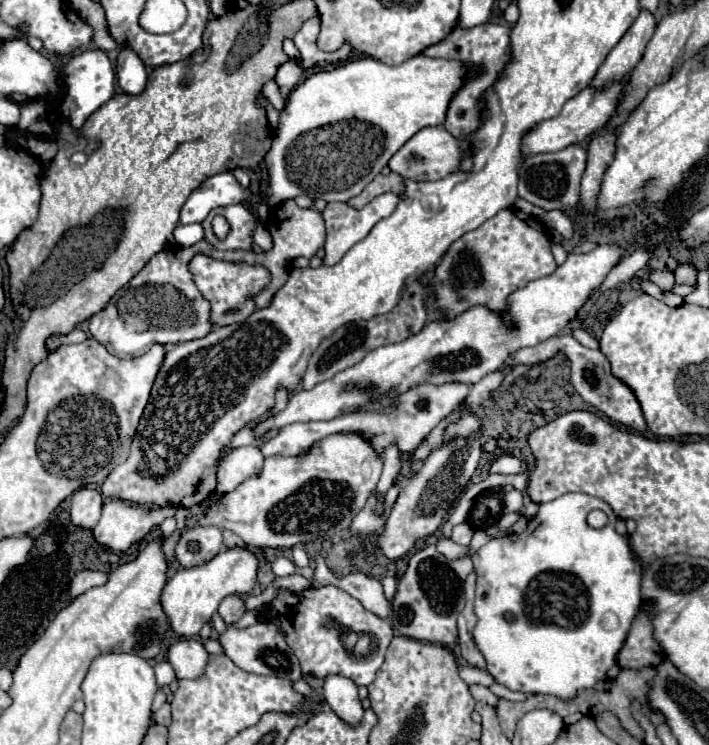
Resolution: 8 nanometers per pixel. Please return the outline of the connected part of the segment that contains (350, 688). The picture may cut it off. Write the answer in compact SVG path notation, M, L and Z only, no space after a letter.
M332 676L324 682L324 698L332 712L344 720L348 726L358 726L364 716L362 702L358 698L358 688L352 680Z

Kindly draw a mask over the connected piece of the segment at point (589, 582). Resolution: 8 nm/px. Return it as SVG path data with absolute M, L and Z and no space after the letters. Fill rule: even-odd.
M570 492L540 504L538 514L528 520L526 532L494 538L472 554L474 572L478 574L474 600L478 624L474 628L474 642L488 662L488 672L498 684L524 694L572 698L576 690L594 686L616 666L616 656L642 604L642 568L634 558L630 536L618 534L614 522L616 516L604 500L582 492ZM594 508L608 514L608 524L604 528L596 530L588 526L586 514Z

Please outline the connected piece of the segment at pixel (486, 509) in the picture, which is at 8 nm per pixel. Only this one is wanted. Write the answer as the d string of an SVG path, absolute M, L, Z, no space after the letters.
M500 488L500 490L488 490L488 492L482 492L476 500L474 500L474 506L470 510L470 526L474 530L486 530L488 526L496 524L502 516L502 498L504 498L506 490Z

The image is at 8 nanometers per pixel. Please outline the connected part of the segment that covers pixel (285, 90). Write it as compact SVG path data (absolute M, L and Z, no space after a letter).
M286 62L286 64L282 64L280 68L278 68L278 72L276 72L276 84L278 84L278 88L280 88L280 94L282 94L282 98L288 98L290 96L290 92L302 82L302 78L304 78L304 72L302 72L302 68L296 64L296 62Z

